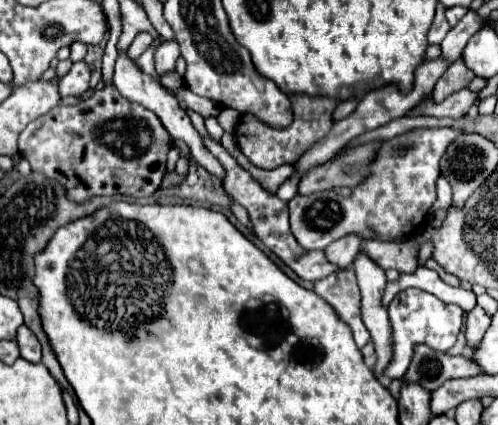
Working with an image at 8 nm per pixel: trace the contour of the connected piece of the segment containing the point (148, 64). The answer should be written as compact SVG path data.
M154 40L154 42L152 42L152 46L150 46L150 48L148 48L140 58L138 58L138 66L142 66L142 70L144 70L144 72L148 72L148 74L152 72L154 76L158 76L158 74L156 74L156 70L154 70L154 48L156 48L156 46L160 46L160 42L158 42L158 40Z

